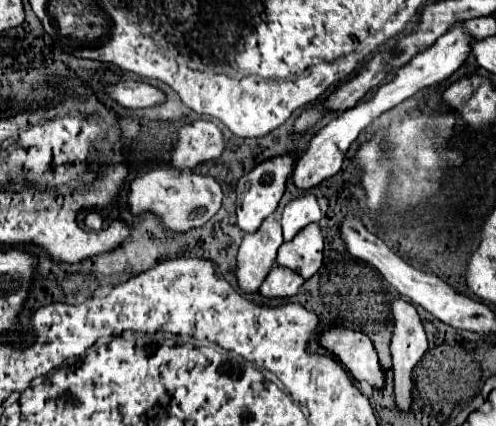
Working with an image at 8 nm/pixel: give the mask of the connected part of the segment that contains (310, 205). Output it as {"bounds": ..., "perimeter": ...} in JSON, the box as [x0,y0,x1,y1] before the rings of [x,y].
{"bounds":[281,192,321,240],"perimeter":[[[305,192],[301,196],[295,196],[285,208],[281,216],[283,226],[283,238],[291,240],[301,228],[305,228],[311,222],[321,220],[321,208],[317,202],[317,196],[311,192]]]}

